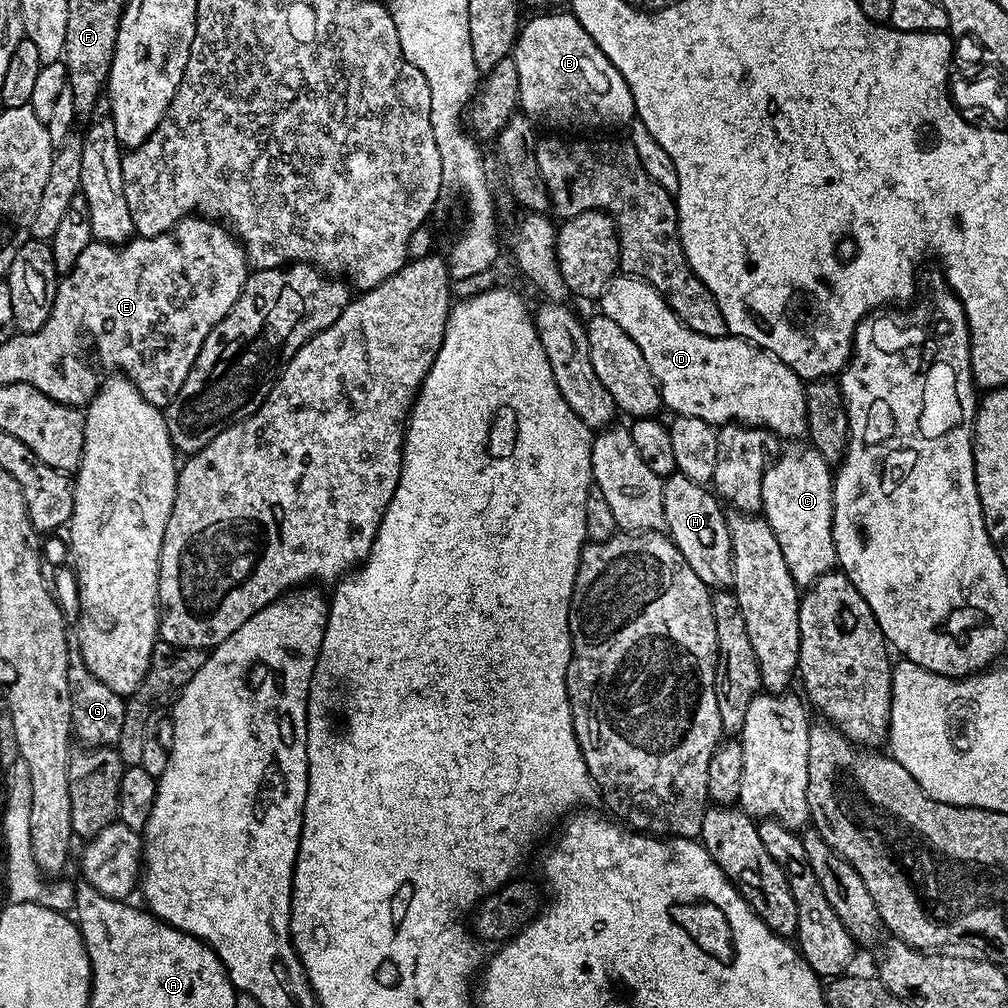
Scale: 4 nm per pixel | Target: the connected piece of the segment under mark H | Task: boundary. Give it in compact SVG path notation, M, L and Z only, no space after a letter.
M673 474L667 477L662 484L662 510L664 511L666 535L674 542L674 546L678 546L682 558L686 558L686 566L690 566L690 570L694 570L694 574L698 574L698 578L702 578L702 582L709 590L731 589L734 578L732 539L728 529L728 518L721 501L705 485L690 482L690 478Z

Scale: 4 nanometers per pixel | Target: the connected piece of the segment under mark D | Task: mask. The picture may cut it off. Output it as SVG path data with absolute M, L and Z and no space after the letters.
M627 274L617 275L604 289L598 301L599 311L603 315L614 318L634 342L638 342L638 350L642 350L642 358L646 358L646 366L650 366L652 375L660 385L660 399L668 404L677 416L702 418L702 422L713 426L725 424L749 424L752 428L762 428L771 432L773 437L788 442L796 442L808 430L806 422L806 398L804 397L805 381L801 380L790 366L782 363L778 357L755 344L739 339L731 334L722 338L710 338L697 332L691 332L670 310L667 302L651 288L645 280L637 280Z

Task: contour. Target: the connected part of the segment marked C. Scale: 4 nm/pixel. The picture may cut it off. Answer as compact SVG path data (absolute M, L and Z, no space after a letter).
M792 446L789 452L784 452L780 457L773 459L768 467L764 470L762 478L762 502L764 507L762 515L768 521L770 530L774 530L774 538L778 538L778 546L782 546L782 558L786 558L786 570L790 570L790 578L794 578L797 588L807 590L818 578L822 578L822 574L833 571L837 567L836 547L834 546L834 538L832 537L832 482L834 472L830 465L826 462L826 458L822 454L818 454L818 450L811 446L805 448L796 448L800 446Z

